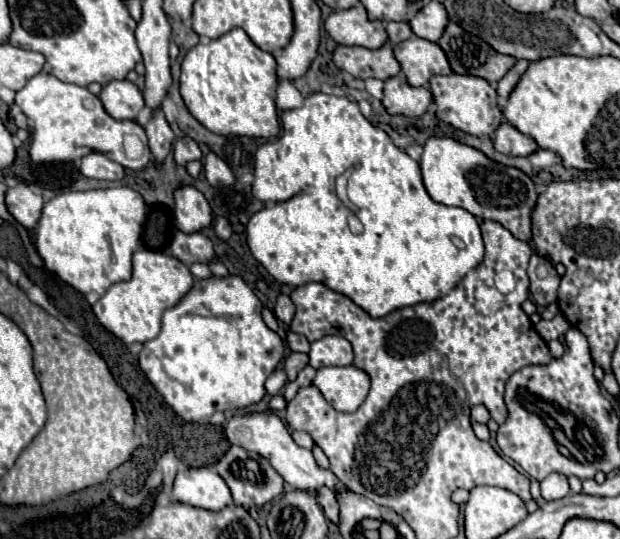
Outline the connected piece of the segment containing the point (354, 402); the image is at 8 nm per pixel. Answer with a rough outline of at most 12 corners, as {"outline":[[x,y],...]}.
{"outline":[[320,367],[314,385],[336,411],[356,411],[368,395],[366,371]]}

